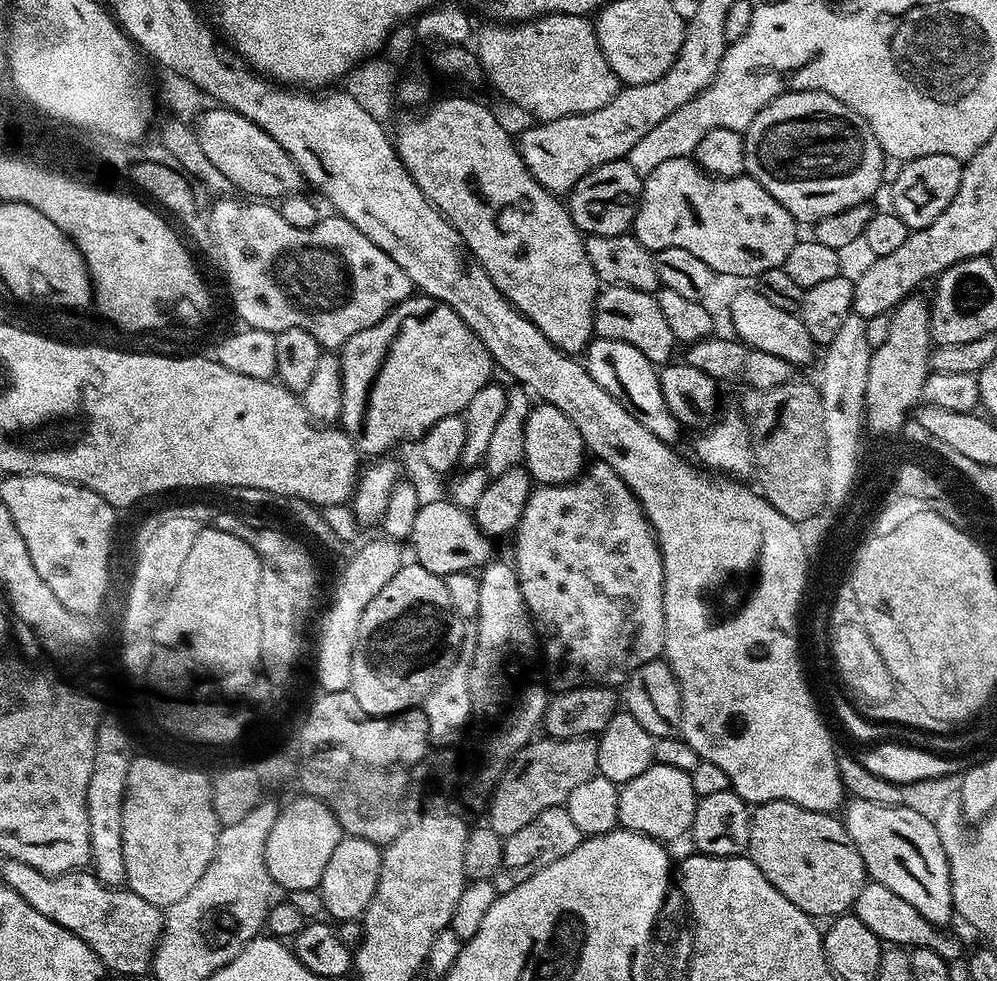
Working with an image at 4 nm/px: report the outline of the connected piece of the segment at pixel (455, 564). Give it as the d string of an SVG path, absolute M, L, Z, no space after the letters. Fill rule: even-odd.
M447 498L420 504L414 518L410 542L412 542L412 552L416 555L413 556L415 563L430 570L430 574L435 576L446 577L455 572L479 570L493 555L493 541L480 531L475 520L465 509L453 504Z

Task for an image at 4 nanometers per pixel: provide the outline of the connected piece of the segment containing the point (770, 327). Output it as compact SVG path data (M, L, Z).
M755 289L742 290L733 296L730 302L730 320L735 330L733 333L741 343L762 350L763 353L786 358L794 366L808 363L816 351L816 345L800 316L796 312L779 310L778 306L771 305Z

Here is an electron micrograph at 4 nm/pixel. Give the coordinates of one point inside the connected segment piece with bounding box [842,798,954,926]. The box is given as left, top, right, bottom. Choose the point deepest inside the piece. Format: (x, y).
(901, 850)

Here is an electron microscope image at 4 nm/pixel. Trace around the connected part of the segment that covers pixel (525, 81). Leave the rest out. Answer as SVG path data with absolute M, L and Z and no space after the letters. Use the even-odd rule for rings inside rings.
M554 14L523 22L492 22L487 26L489 28L481 32L479 29L474 36L474 53L480 60L481 73L510 103L536 116L532 118L537 121L557 120L598 110L606 106L606 102L610 102L622 87L621 80L614 70L610 70L610 62L606 62L602 54L602 46L598 46L596 25L588 16Z

